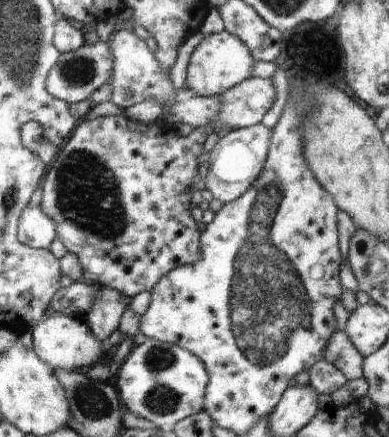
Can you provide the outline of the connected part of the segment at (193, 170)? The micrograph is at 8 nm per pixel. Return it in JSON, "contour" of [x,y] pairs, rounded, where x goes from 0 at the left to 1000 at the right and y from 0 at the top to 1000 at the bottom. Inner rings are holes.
{"contour":[[[272,263],[265,268],[237,270],[237,275],[208,275],[193,288],[183,311],[175,316],[175,325],[165,339],[152,341],[147,359],[131,373],[131,380],[118,389],[111,405],[108,428],[108,455],[103,476],[113,483],[113,490],[123,492],[123,499],[134,503],[141,517],[144,540],[180,581],[193,581],[201,588],[206,609],[213,613],[213,641],[224,645],[242,645],[260,654],[278,654],[278,659],[293,659],[311,673],[337,684],[362,668],[388,668],[401,654],[401,648],[424,629],[432,627],[447,613],[458,609],[488,609],[488,604],[504,604],[514,595],[514,515],[499,508],[491,492],[491,481],[499,476],[494,469],[494,421],[512,403],[514,384],[514,357],[527,348],[524,325],[540,307],[560,307],[563,314],[581,311],[584,302],[591,302],[596,293],[571,293],[560,284],[545,281],[532,288],[514,288],[499,293],[483,311],[460,311],[452,307],[450,286],[440,281],[362,281],[350,275],[334,275],[324,265],[314,263]]]}

